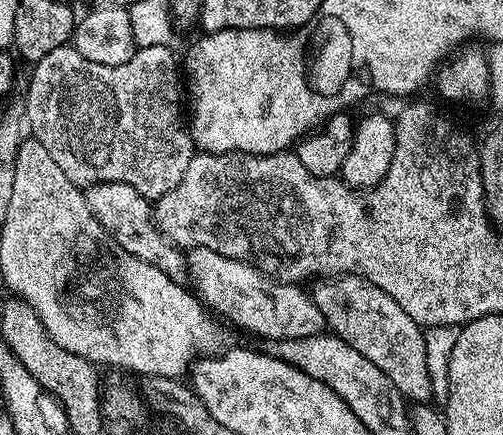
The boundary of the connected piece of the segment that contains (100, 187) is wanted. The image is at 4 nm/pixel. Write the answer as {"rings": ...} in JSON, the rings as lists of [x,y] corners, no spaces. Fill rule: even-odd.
{"rings":[[[97,182],[84,191],[87,208],[103,224],[103,228],[131,256],[139,256],[139,260],[147,260],[147,264],[155,264],[159,272],[171,276],[171,280],[184,283],[187,278],[187,258],[182,247],[178,246],[168,234],[164,234],[153,220],[153,206],[150,199],[144,198],[131,184],[118,182]]]}

